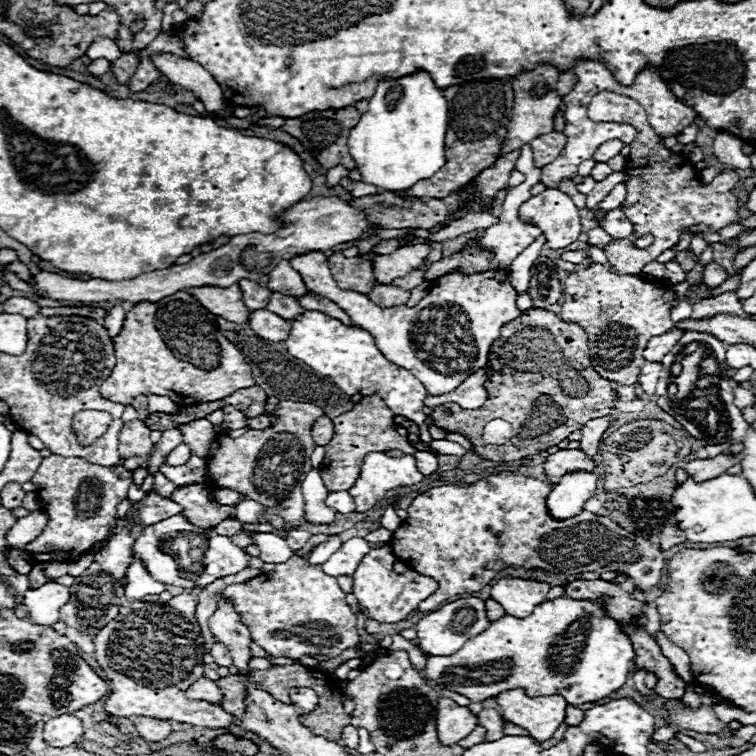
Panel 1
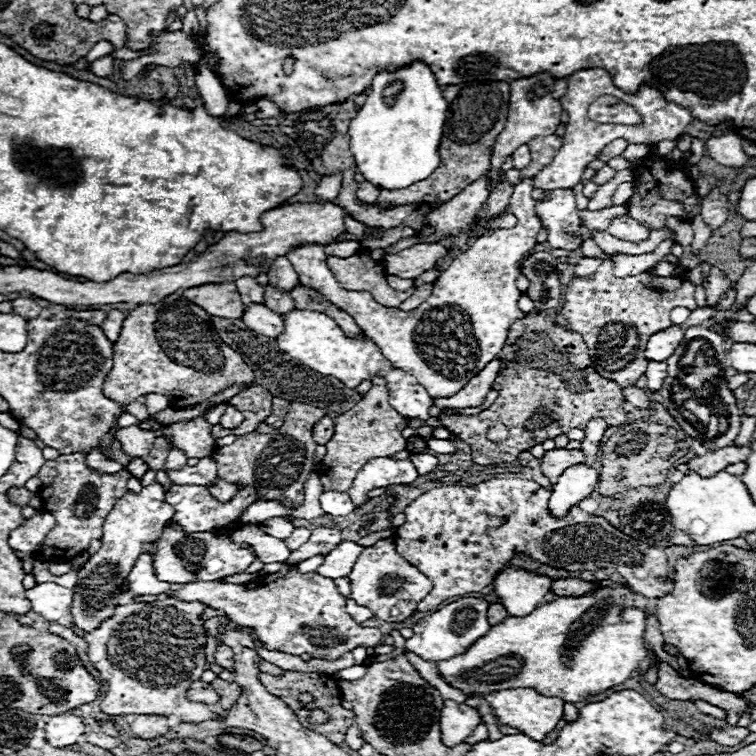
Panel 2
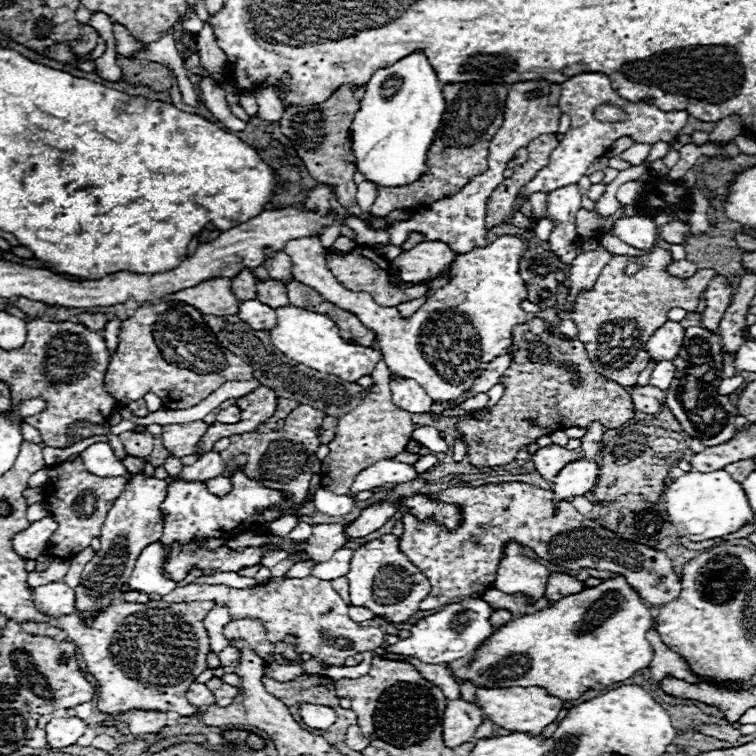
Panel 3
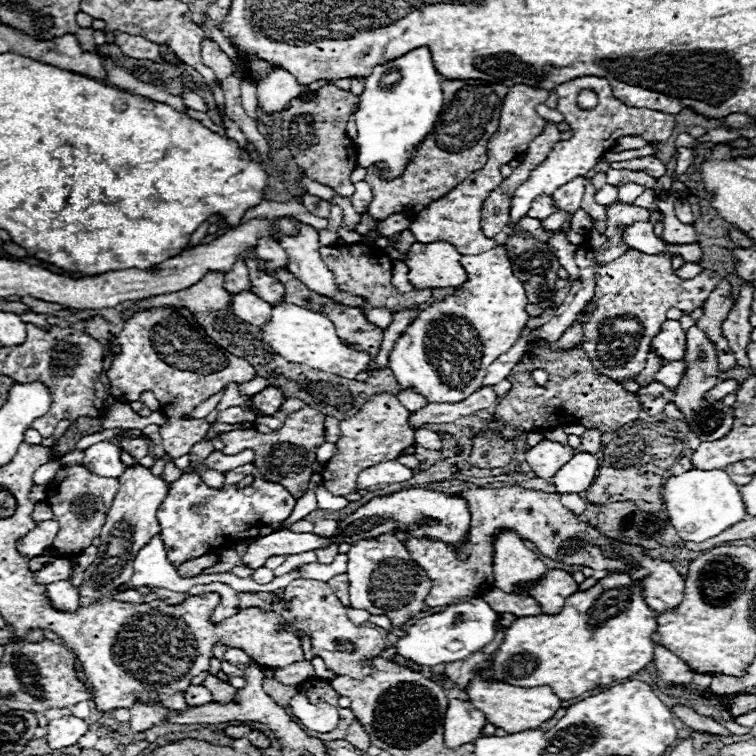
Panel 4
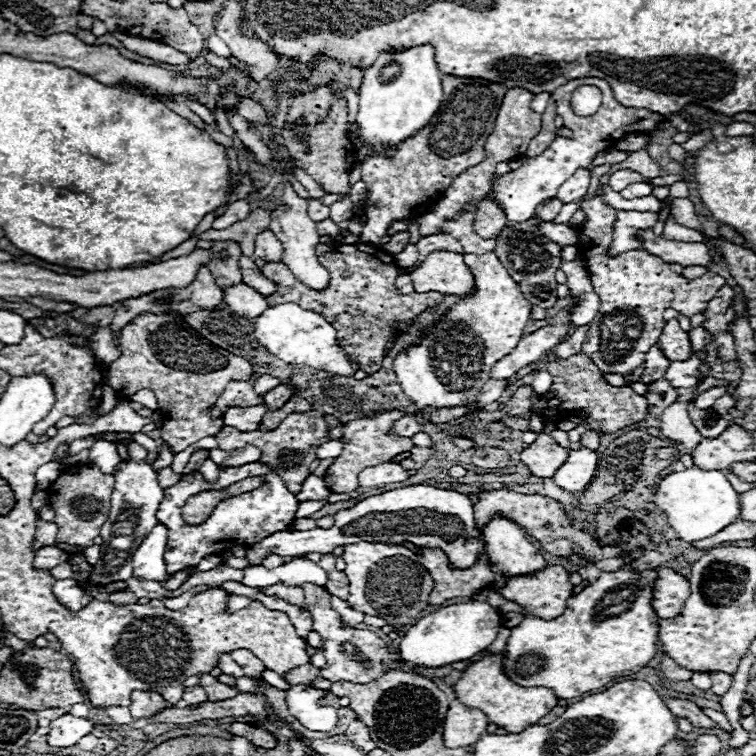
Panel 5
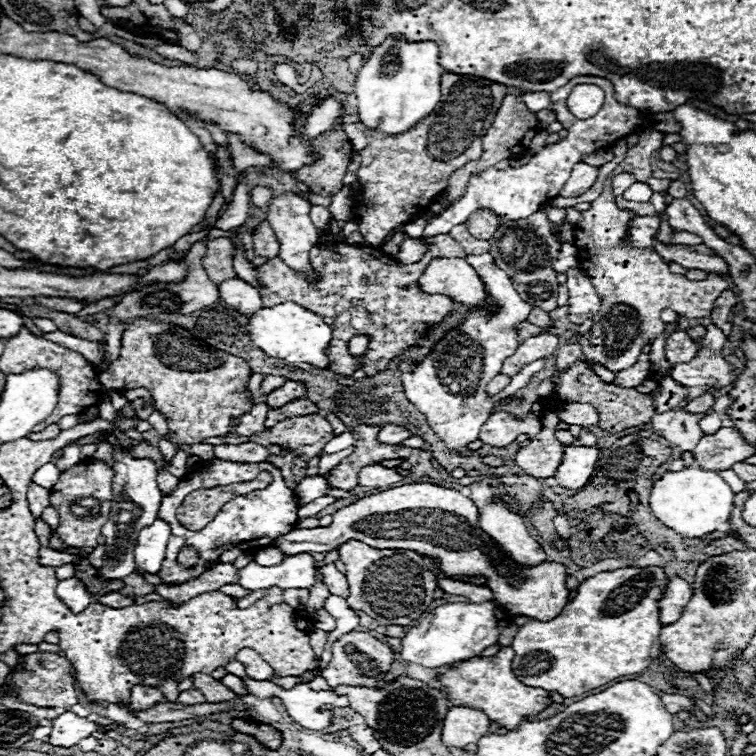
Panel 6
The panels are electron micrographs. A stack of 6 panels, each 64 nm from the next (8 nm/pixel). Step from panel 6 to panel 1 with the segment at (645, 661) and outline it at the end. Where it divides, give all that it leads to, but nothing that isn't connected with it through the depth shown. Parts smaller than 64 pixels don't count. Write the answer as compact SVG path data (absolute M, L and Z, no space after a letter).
M562 596L556 600L546 600L544 604L536 606L528 618L520 620L514 616L502 616L490 622L486 632L480 632L480 636L468 640L468 644L464 644L464 648L452 656L426 656L424 680L426 684L432 684L432 688L438 686L464 694L472 702L484 702L492 696L498 696L500 692L522 688L526 696L560 694L566 698L568 704L578 706L578 704L602 700L608 694L620 690L632 668L634 656L636 652L632 648L630 638L624 632L620 632L616 620L604 614L600 602L574 600Z

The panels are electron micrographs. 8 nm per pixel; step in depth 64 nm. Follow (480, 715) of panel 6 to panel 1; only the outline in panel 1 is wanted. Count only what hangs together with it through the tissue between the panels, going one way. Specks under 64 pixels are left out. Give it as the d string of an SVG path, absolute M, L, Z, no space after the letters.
M440 698L436 706L436 730L442 744L456 744L466 738L478 726L476 716L466 708L458 706L450 698Z

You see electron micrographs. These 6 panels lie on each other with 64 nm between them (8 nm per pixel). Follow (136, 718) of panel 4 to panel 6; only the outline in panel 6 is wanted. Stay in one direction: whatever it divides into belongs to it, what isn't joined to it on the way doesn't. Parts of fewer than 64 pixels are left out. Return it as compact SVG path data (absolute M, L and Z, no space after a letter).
M134 686L132 692L130 692L130 708L134 712L140 712L140 710L148 710L152 708L154 704L158 702L164 702L164 696L160 690L156 688L144 688L144 686Z

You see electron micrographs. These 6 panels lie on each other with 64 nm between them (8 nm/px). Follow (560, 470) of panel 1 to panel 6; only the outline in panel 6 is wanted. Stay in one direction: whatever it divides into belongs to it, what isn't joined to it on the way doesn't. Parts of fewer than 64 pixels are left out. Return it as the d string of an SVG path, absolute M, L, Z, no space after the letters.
M546 414L544 420L548 420L548 426L544 426L528 446L520 448L514 458L516 464L532 478L552 478L564 458L562 444L554 436L560 418L556 414Z

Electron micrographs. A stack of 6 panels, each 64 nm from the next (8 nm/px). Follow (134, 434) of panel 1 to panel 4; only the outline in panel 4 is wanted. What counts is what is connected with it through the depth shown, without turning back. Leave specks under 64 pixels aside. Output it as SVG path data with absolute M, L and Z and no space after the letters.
M120 436L118 442L120 442L120 448L126 450L134 460L140 460L140 458L144 458L148 454L148 442L142 436L138 436L138 438Z

